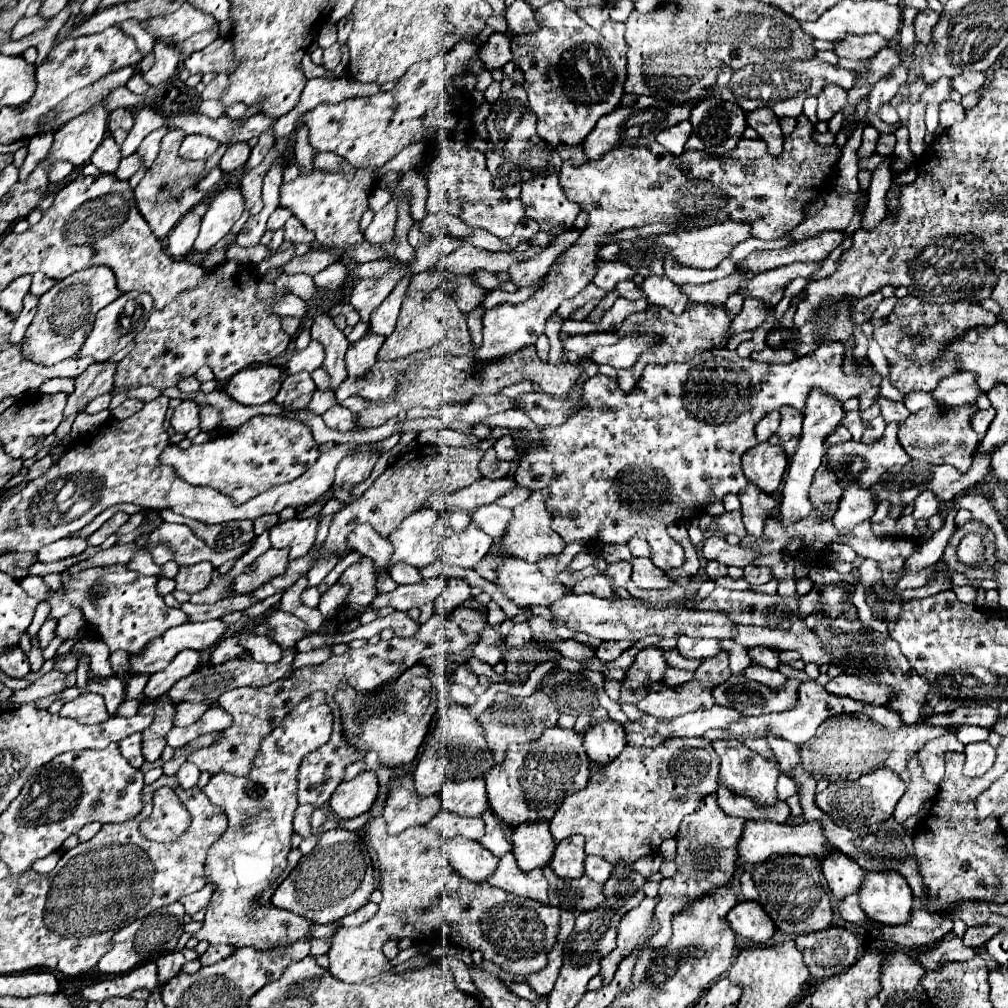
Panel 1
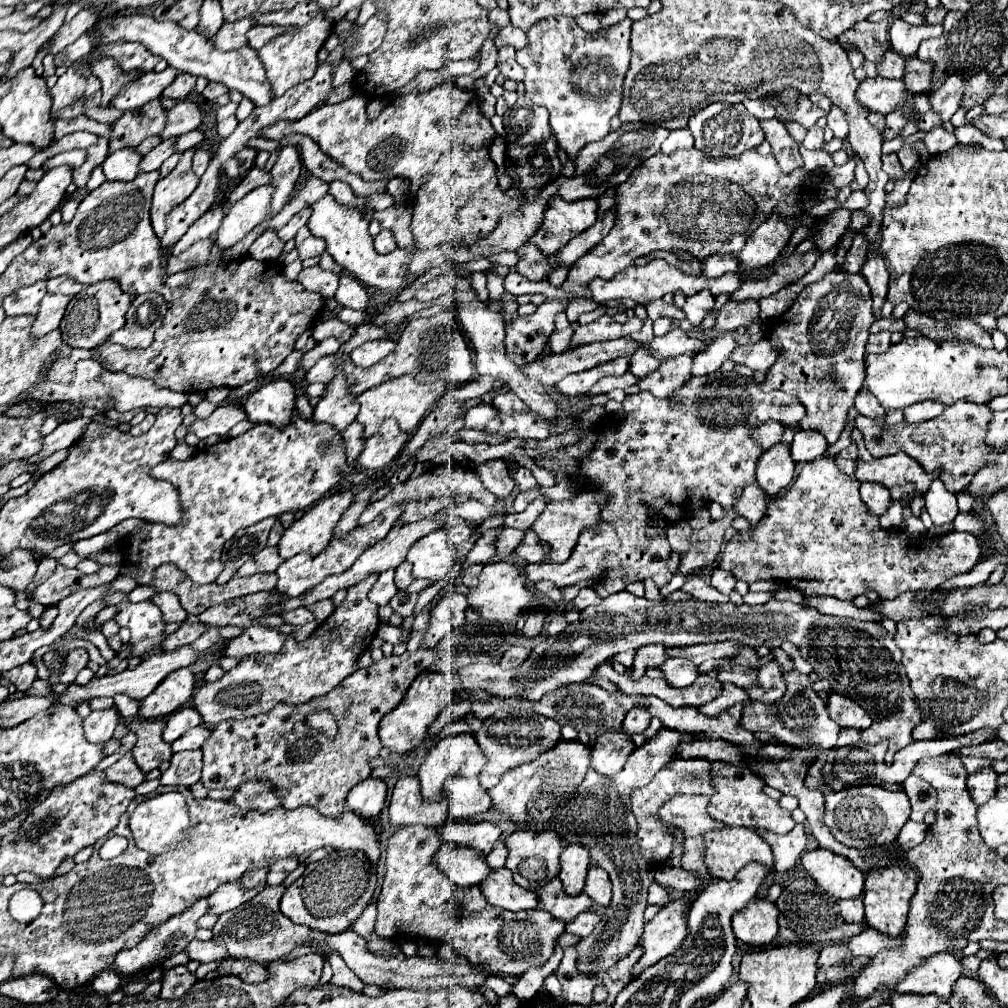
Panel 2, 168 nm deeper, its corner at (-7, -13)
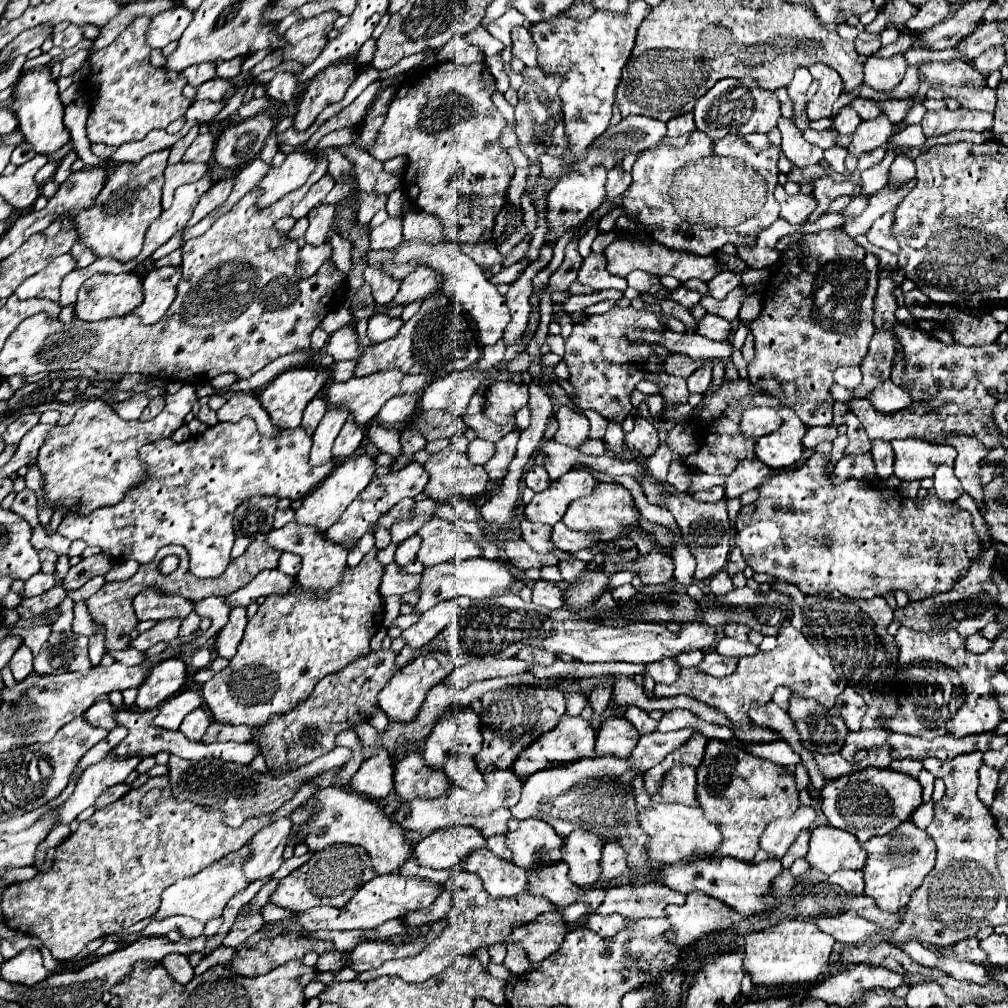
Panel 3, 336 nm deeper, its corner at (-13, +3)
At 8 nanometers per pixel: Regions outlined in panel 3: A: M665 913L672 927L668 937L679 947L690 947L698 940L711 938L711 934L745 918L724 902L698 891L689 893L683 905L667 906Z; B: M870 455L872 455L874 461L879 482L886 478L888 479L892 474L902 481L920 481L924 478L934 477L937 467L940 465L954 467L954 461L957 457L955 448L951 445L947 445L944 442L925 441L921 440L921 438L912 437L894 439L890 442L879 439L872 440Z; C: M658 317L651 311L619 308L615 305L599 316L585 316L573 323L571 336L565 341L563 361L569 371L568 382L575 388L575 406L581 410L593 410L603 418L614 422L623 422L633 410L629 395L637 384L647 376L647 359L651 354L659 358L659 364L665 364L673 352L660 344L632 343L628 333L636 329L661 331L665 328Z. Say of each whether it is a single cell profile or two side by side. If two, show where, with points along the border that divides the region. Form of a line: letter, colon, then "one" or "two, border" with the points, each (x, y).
A: one
B: two, border (890, 442), (893, 451), (893, 473)
C: one

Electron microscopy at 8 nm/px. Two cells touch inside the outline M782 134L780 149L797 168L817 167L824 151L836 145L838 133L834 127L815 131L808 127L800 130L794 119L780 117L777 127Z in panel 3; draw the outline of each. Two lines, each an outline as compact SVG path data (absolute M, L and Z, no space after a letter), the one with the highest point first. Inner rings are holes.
M780 117L777 127L782 134L780 149L786 158L797 168L817 167L823 160L824 151L804 139L802 130L797 128L794 119Z
M808 127L802 130L802 134L807 142L814 144L814 146L819 146L823 150L827 150L833 145L836 145L838 137L837 130L834 127L821 131L815 131L811 127Z

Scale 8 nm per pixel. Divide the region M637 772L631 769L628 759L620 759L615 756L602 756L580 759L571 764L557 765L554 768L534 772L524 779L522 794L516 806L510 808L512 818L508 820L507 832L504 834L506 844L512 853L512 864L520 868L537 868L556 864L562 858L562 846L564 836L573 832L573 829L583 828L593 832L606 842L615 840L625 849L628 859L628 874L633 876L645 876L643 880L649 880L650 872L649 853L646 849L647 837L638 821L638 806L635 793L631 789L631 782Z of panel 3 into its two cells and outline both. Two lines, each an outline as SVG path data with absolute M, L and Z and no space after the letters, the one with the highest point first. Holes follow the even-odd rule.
M615 756L586 757L566 766L557 765L526 777L519 802L510 808L510 812L515 820L535 818L546 822L562 837L573 829L583 828L601 836L606 842L618 841L626 852L628 874L645 876L641 879L649 880L653 869L645 846L647 837L639 824L638 806L631 789L636 775L628 759Z
M510 818L504 835L512 853L512 864L517 867L530 870L561 861L564 837L546 822Z

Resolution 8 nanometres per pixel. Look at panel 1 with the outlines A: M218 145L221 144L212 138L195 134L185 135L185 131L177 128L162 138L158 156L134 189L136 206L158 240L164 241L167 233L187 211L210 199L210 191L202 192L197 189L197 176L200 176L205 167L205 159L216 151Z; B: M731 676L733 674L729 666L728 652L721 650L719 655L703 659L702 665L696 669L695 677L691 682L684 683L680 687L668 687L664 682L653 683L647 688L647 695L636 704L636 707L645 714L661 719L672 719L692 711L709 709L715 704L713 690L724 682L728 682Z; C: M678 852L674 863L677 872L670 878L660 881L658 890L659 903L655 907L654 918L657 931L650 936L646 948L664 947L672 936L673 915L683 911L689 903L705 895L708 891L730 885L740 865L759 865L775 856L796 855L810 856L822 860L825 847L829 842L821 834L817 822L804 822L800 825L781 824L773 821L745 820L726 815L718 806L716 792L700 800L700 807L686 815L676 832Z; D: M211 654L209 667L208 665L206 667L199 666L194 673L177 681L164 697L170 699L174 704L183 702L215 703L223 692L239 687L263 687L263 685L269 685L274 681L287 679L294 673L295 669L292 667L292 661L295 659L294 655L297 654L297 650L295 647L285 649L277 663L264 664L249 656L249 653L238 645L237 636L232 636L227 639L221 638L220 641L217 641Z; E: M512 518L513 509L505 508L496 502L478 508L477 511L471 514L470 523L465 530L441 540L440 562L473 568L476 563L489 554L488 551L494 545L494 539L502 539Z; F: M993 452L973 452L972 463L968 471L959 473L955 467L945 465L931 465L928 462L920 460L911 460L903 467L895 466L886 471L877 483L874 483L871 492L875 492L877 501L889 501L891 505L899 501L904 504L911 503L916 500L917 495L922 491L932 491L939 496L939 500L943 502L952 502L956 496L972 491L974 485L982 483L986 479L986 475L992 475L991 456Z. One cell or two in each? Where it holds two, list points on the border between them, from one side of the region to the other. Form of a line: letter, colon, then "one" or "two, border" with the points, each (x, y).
A: two, border (186, 135), (179, 146), (178, 152), (187, 159), (204, 160)
B: one
C: two, border (745, 820), (736, 843), (736, 862), (739, 865)
D: two, border (248, 656), (242, 655), (219, 664), (210, 664)
E: two, border (471, 520), (482, 529), (493, 539)
F: one

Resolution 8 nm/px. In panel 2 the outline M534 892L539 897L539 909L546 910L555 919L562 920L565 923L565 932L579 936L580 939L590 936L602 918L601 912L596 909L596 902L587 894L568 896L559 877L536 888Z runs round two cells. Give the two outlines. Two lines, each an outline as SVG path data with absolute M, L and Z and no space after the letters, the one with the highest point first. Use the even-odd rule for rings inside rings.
M559 877L536 888L534 892L539 897L539 909L546 910L553 918L562 920L563 923L571 922L580 912L594 911L597 908L596 902L587 894L568 896Z
M597 909L580 912L571 922L565 923L565 932L579 936L580 939L587 938L587 936L591 935L591 931L600 922L601 918L601 912Z

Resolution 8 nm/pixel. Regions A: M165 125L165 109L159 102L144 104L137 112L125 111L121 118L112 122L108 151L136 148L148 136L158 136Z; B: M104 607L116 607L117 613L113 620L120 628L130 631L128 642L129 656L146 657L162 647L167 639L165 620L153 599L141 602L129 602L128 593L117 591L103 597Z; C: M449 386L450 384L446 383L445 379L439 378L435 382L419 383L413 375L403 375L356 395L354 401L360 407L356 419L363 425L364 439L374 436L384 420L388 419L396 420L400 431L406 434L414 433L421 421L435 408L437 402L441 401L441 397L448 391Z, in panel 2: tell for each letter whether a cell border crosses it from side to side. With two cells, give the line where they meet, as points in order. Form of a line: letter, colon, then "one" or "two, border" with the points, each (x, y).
A: one
B: one
C: one

